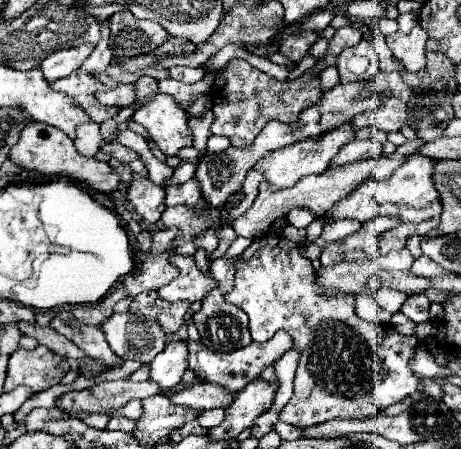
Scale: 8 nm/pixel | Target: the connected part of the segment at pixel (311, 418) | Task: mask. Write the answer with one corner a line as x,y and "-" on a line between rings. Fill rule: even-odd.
267,234
255,240
241,256
231,258
229,262
235,268
235,286
225,294
225,300
239,306
249,316
249,330
255,342
265,342
277,330
289,332
293,338
293,348
299,350
299,366
295,374
295,388
291,400
279,412
279,420
295,424
299,428
315,426
333,418
371,418
375,412
383,410
389,404
401,402
403,398
415,394
419,378
407,368
417,338
387,330
385,326
357,318
353,294
345,294
333,288
327,288
317,282
317,274
299,250
305,244
295,244
285,236
-
297,248
297,258
291,258
291,252

